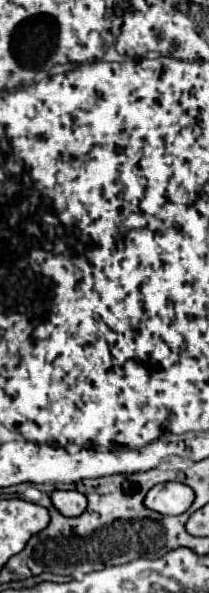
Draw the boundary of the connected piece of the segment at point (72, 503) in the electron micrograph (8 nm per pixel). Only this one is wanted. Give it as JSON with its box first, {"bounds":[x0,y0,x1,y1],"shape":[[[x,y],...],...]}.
{"bounds":[51,491,87,517],"shape":[[[53,491],[51,501],[55,509],[65,517],[77,517],[87,507],[87,499],[79,491]]]}

